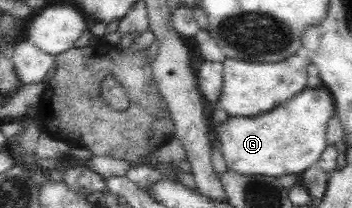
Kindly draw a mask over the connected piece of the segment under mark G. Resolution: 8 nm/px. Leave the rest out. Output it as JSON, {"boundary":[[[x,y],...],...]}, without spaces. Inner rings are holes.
{"boundary":[[[305,88],[275,109],[257,115],[257,117],[229,117],[224,124],[214,129],[215,139],[219,139],[223,156],[227,160],[227,169],[250,174],[263,174],[269,177],[295,173],[300,175],[309,167],[313,167],[320,160],[328,147],[327,125],[336,113],[333,96],[327,88]]]}

